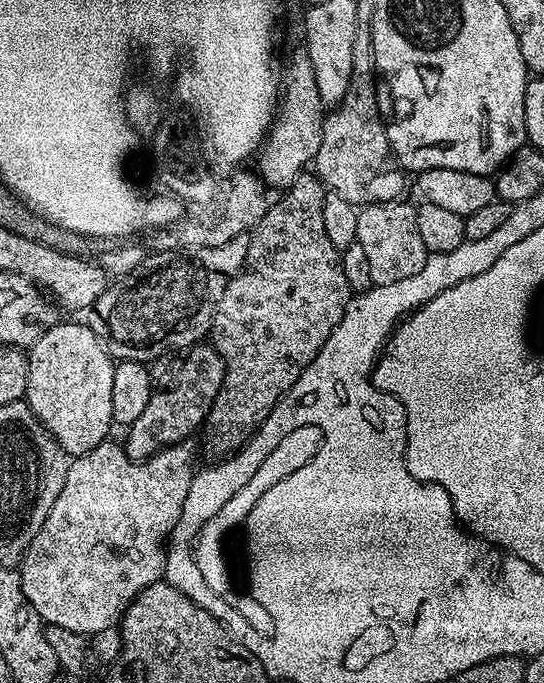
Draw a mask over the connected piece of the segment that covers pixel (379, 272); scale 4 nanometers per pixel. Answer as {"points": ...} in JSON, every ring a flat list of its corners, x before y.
{"points":[[398,199,381,204,366,204,358,211,356,243,362,246,368,257,373,284,398,282,402,278,410,278,410,274,418,274,418,270,426,266,429,252,418,234,416,208,404,203,403,199]]}

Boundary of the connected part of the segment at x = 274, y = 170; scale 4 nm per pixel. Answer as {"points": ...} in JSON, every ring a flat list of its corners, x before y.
{"points":[[299,50,288,60,288,69,282,72,282,95,278,100,278,107,273,115,272,123,258,149,260,156,260,175,265,184,277,190,286,190,305,171,304,168,315,161,318,154,318,146,322,146,322,134,324,133,324,118,326,105,322,102,322,94,318,94,318,81,314,78,314,66,310,66,310,58,307,51]]}

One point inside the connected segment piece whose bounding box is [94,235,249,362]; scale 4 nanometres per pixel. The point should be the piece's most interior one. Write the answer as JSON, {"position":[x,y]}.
{"position":[167,303]}

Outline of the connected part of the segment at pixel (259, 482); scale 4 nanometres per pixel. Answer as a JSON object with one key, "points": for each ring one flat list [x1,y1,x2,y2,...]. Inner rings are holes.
{"points":[[318,425,312,428,300,428,300,432,292,432,292,436,288,436,288,440,284,440,284,444,280,444,280,448,276,448,276,452,272,452,272,456,268,456,268,460,262,461,262,466,258,466,258,470,250,477,250,482,246,482,246,486,242,486,242,490,237,490,233,496,222,506,222,510,218,510,218,514,214,514,214,518,210,518,210,522,206,522,206,526,202,526,202,530,196,535,194,541,194,555,198,562,198,574,202,574,202,578,206,578,206,586,210,586,210,590,214,590,214,594,218,594,218,598,222,598,234,610,238,610,238,614,247,622,249,629,258,635,267,637,272,631,272,619,270,614,266,614,266,610,257,602,251,592,236,589,236,584,232,581,232,572,228,569,228,560,224,557,224,539,235,530,236,527,243,525,247,521,250,510,254,510,254,505,259,502,266,490,270,490,277,482,282,482,282,478,288,477,288,472,292,472,292,468,300,468,300,464,304,464,304,460,308,460,308,456,312,456,312,452,316,451,316,444,322,444,324,435,322,432,316,432]]}

